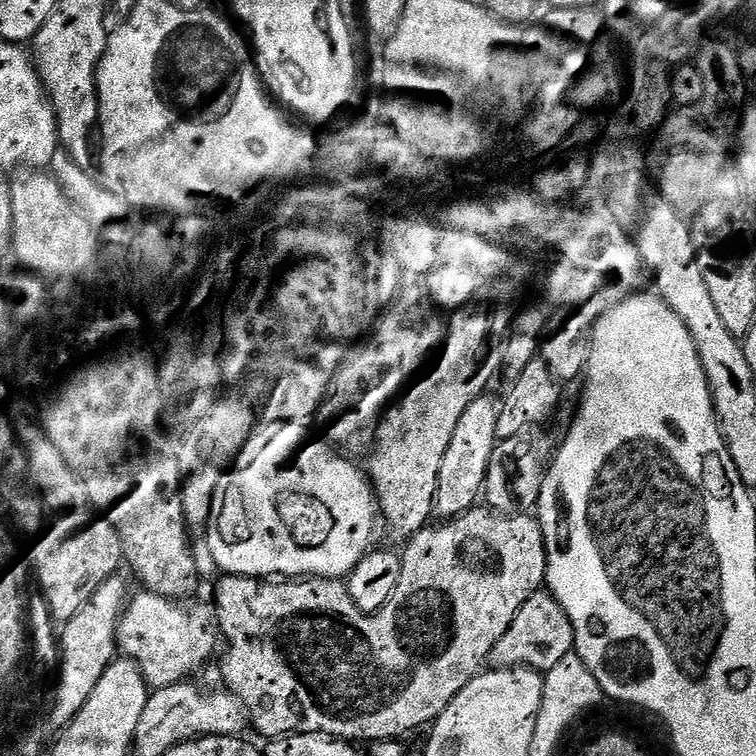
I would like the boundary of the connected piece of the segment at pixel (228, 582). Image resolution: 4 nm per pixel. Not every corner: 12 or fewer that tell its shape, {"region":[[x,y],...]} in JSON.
{"region":[[532,514],[414,533],[384,608],[215,585],[251,727],[393,740],[548,579]]}

